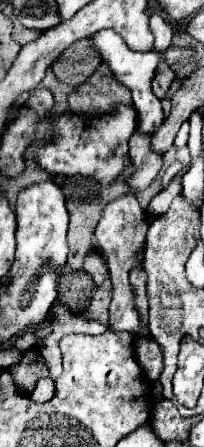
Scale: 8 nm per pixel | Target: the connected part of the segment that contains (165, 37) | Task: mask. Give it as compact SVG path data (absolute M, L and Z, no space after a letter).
M151 16L151 32L155 36L155 48L167 50L171 46L171 34L173 34L173 26L165 20L165 16Z

